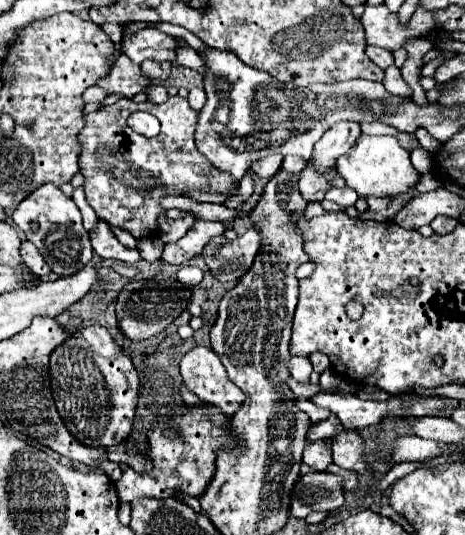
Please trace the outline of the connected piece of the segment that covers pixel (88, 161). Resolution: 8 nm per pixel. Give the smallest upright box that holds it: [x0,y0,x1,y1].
[77,96,237,240]

